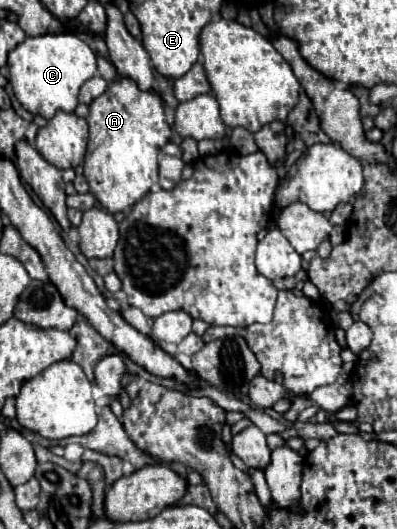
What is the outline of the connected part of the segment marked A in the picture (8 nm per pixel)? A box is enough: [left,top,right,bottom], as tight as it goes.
[83,79,172,213]

